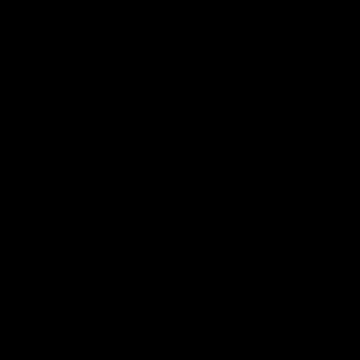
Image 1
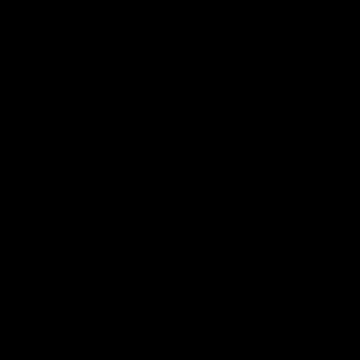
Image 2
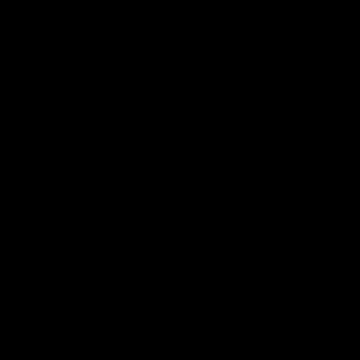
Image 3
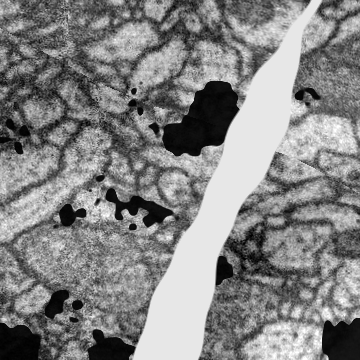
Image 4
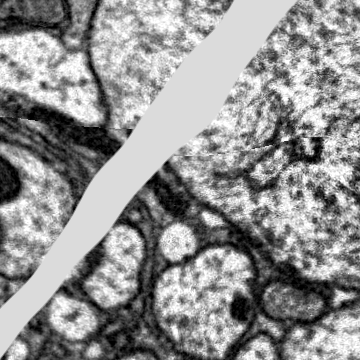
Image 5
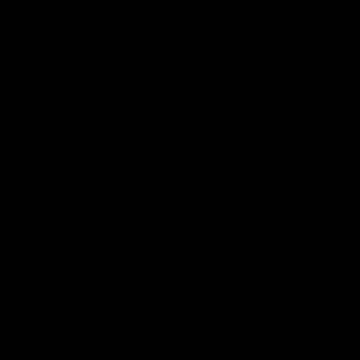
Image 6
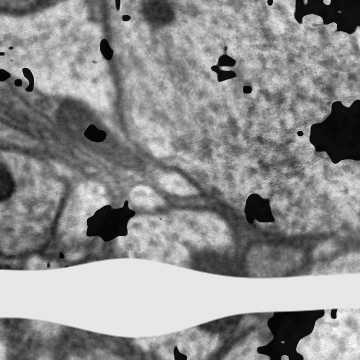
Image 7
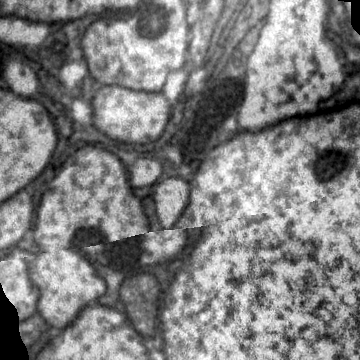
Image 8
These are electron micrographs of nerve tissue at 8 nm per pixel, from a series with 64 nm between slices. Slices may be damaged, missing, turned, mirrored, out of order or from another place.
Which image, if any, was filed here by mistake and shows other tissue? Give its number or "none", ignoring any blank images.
4

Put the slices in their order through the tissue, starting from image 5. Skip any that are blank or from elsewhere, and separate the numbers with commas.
5, 7, 8

